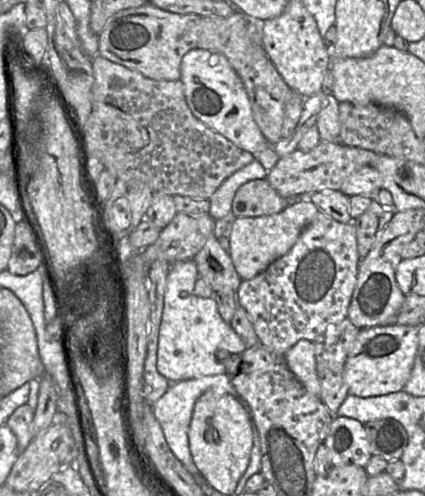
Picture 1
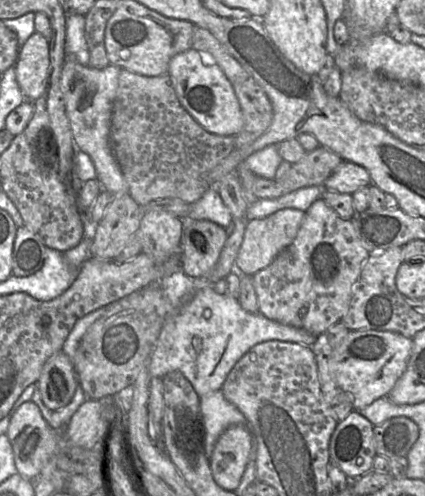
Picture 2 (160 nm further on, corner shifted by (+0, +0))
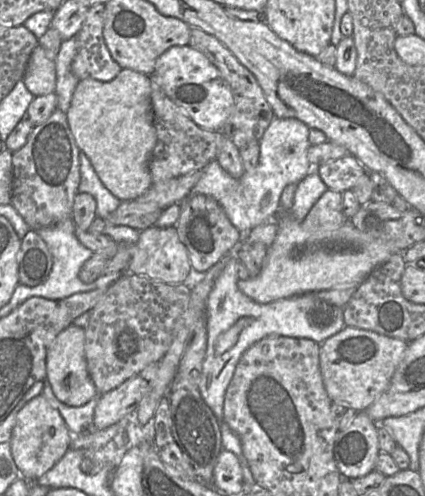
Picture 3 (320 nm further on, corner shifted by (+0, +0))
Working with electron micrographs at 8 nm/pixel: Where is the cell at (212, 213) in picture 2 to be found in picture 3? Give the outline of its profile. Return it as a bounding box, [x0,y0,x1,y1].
[190,118,313,235]

